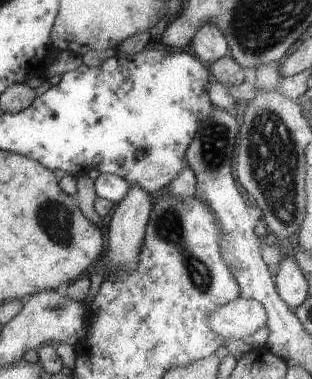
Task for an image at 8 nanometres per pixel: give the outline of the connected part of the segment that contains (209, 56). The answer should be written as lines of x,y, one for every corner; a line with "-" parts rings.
214,25
200,27
193,36
189,51
204,64
210,66
213,62
226,56
228,43
222,31

